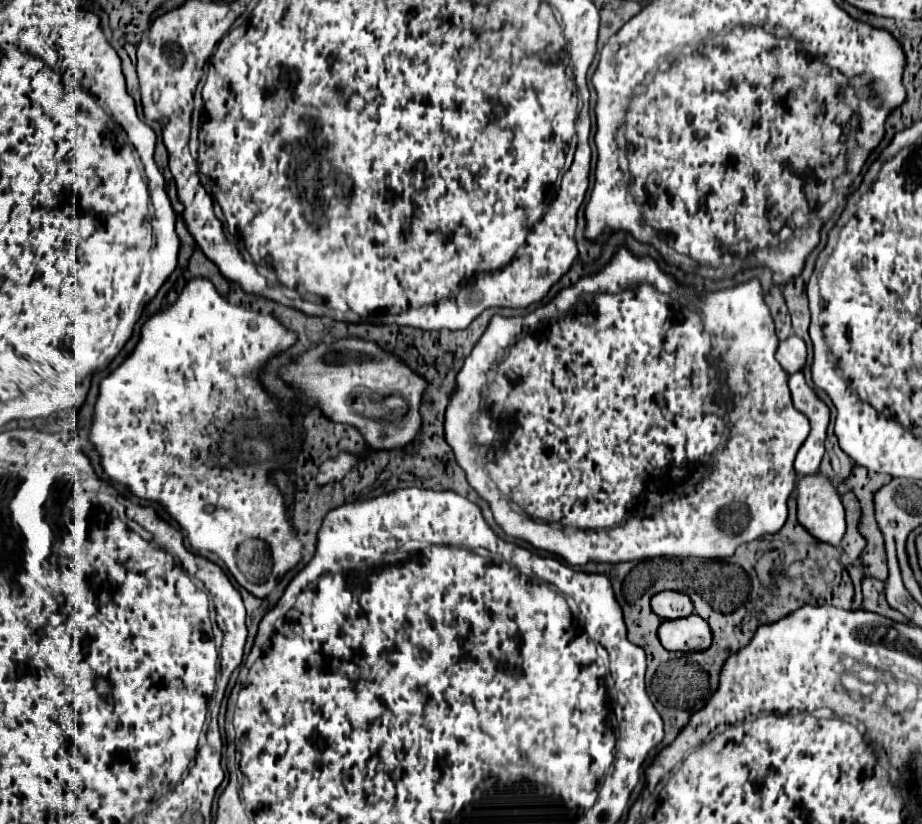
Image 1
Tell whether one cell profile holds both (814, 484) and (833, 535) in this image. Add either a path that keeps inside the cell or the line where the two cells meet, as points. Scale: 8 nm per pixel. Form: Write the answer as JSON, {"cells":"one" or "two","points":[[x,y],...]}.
{"cells":"one","points":[[835,508]]}

